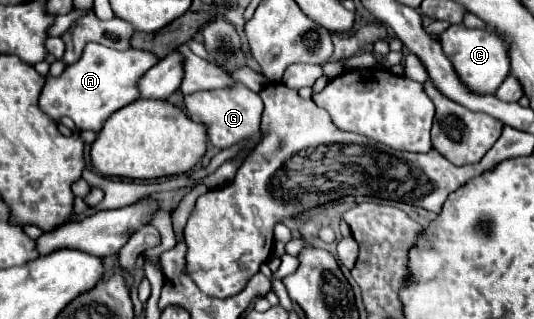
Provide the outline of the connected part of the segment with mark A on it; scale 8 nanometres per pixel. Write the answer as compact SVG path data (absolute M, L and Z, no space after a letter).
M87 43L77 63L67 65L59 77L51 77L51 75L45 77L45 85L39 95L39 109L45 115L49 115L55 123L59 123L61 117L71 117L81 131L85 129L99 131L103 121L111 113L133 103L139 97L137 81L157 61L159 59L147 51L139 51L139 49L115 51L99 43Z

